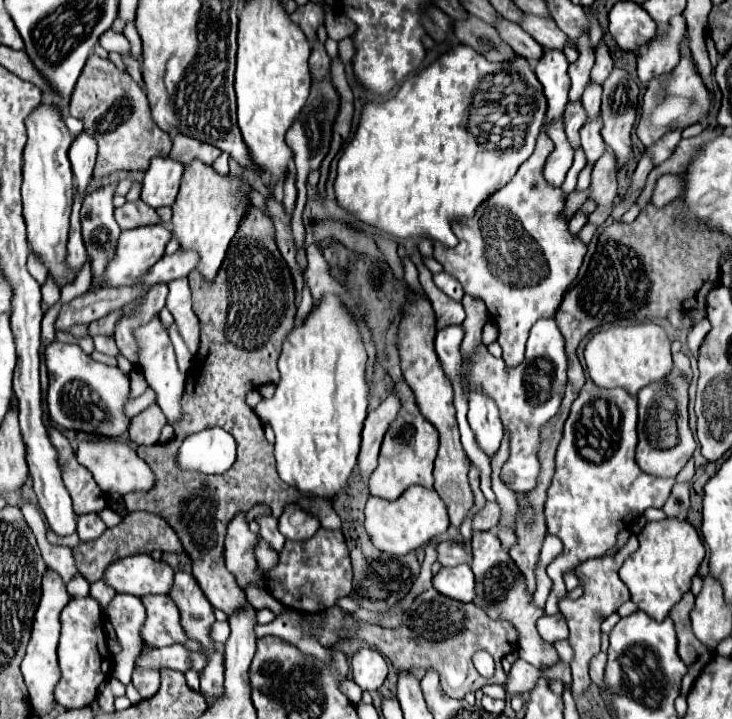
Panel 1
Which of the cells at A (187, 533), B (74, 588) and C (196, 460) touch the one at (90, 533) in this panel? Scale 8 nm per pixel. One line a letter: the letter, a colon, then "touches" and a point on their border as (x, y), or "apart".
A: apart
B: apart
C: apart

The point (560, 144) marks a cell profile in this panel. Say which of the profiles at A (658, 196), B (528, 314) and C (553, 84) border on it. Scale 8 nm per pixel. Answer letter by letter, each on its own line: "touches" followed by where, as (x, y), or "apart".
A: apart
B: touches (546, 159)
C: touches (553, 124)

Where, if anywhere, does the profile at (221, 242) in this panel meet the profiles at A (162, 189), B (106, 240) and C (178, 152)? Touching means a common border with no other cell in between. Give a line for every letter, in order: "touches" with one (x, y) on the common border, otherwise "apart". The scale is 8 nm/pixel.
A: touches (179, 186)
B: apart
C: touches (198, 160)

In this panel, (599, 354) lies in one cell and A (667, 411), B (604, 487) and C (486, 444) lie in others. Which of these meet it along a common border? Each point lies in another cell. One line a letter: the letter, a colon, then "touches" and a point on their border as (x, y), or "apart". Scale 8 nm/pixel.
A: touches (655, 382)
B: touches (612, 388)
C: apart

